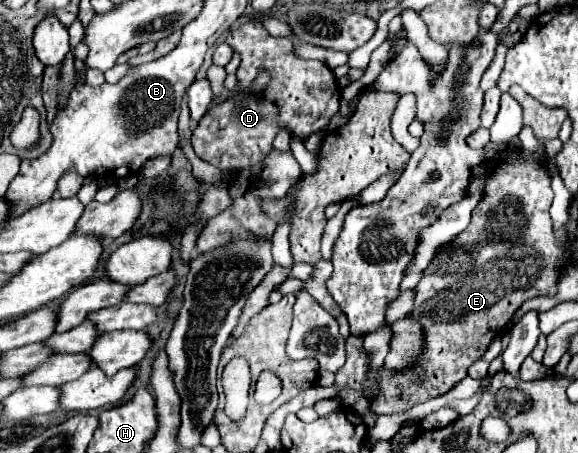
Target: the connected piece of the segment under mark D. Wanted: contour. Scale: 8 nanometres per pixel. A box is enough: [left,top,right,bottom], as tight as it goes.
[192,20,340,170]

